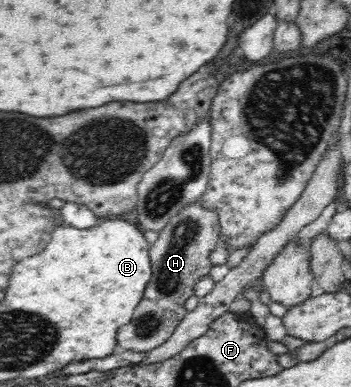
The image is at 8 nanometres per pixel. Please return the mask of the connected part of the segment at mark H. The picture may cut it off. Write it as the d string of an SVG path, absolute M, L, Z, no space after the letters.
M199 201L189 204L177 215L174 215L169 223L158 233L158 239L150 245L150 260L152 265L152 276L144 289L137 307L134 309L132 323L121 326L117 330L117 341L119 351L131 349L131 351L151 351L171 337L176 330L178 323L188 312L185 310L185 301L193 295L193 285L199 281L201 275L209 273L211 262L209 262L209 253L213 252L219 245L219 222L215 210L203 208Z

